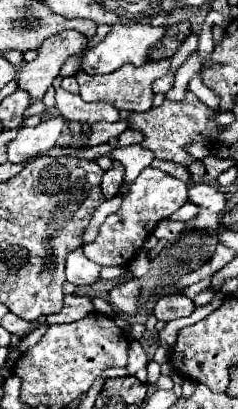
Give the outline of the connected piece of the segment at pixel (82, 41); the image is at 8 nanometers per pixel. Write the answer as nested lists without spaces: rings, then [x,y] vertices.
[[[61,31],[45,39],[45,43],[37,49],[37,57],[31,63],[25,63],[25,67],[17,75],[19,89],[29,93],[31,105],[41,103],[45,91],[59,75],[65,59],[69,55],[81,53],[87,43],[89,39],[79,31]]]

